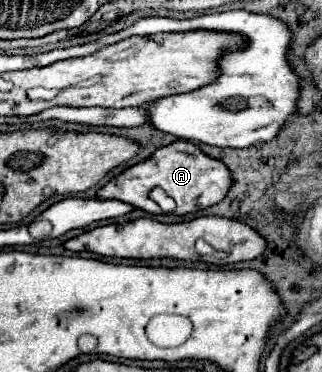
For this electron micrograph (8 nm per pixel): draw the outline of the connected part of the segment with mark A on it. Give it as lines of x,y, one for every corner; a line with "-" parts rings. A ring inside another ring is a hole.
177,140
169,146
155,150
155,154
149,160
127,168
123,174
119,174
111,182
107,182
97,192
97,196
105,198
105,200
113,198
113,200
127,202
127,204
133,204
135,208
141,208
151,214
161,214
159,204
149,198
151,190
159,186
177,202
175,214
189,214
189,212
197,212
197,210
203,210
203,208
209,208
209,206
221,202
225,198
225,192
229,192
231,182
233,180
225,168
225,164
221,164
221,160
213,160
211,156
205,156
199,150
199,146
195,146
187,140

